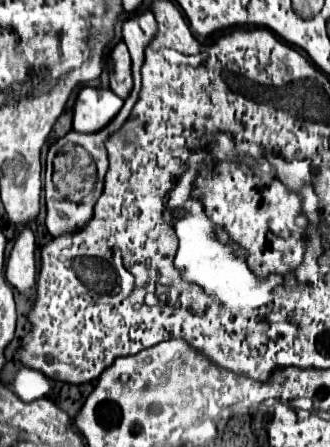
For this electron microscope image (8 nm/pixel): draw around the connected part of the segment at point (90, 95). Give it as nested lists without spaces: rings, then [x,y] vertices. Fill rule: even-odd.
[[[82,88],[74,104],[74,130],[100,132],[122,108],[124,100],[102,88]]]

